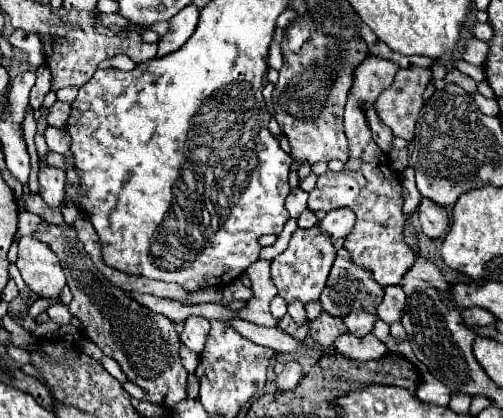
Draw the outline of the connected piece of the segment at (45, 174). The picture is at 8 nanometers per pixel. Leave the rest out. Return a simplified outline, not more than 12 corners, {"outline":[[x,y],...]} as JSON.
{"outline":[[39,168],[39,194],[49,206],[63,208],[65,170]]}

